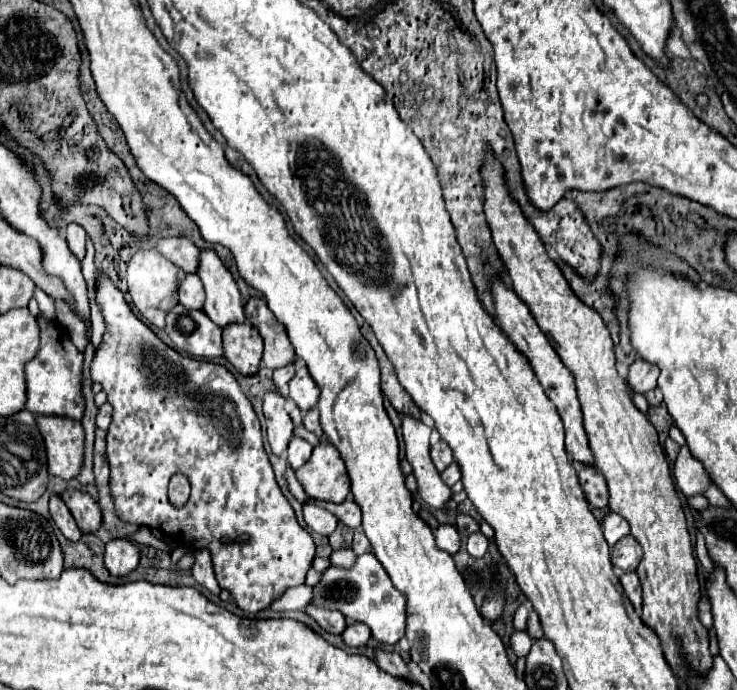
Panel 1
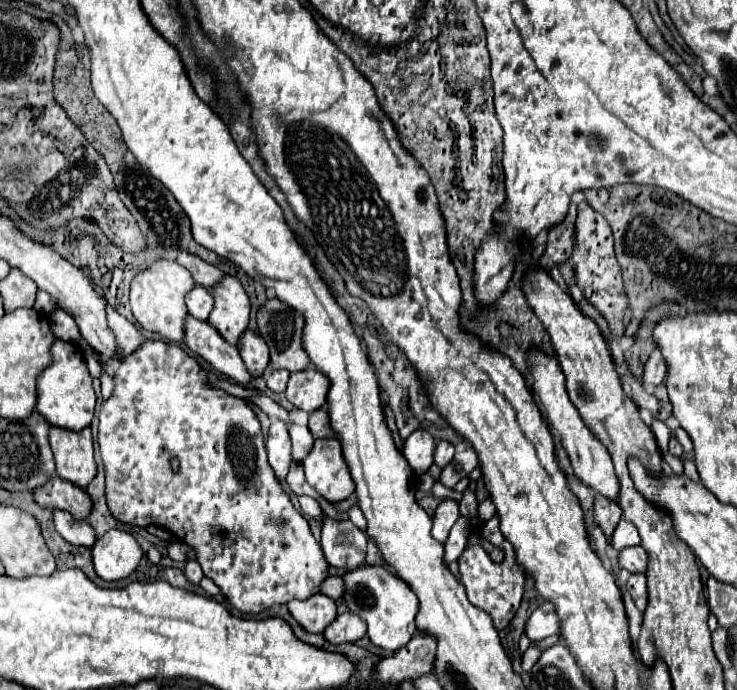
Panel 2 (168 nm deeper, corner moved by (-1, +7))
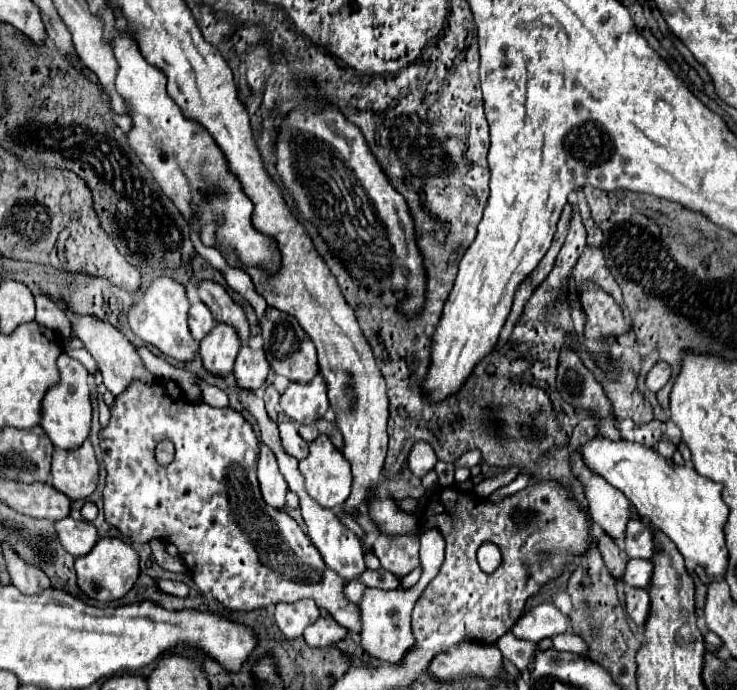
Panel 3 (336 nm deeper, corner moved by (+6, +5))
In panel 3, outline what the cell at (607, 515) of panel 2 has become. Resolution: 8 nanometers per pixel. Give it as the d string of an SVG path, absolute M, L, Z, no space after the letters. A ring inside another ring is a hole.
M606 532L600 534L598 538L598 548L600 548L600 554L606 562L606 566L610 568L610 572L614 574L614 578L622 578L624 574L624 566L628 562L628 556L624 554L624 550L614 542L614 538L610 538Z

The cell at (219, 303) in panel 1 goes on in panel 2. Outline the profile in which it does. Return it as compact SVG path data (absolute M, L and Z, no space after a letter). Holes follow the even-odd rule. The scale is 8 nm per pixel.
M223 276L223 280L213 290L215 308L209 316L211 326L227 340L231 346L237 346L241 334L247 330L251 304L235 276Z

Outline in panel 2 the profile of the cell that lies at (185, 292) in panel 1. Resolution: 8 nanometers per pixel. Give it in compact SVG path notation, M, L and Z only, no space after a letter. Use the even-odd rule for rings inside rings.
M195 286L195 288L187 294L185 300L187 300L189 314L195 316L197 320L207 322L209 312L211 312L211 308L213 308L213 296L207 292L207 288L203 288L203 286Z

